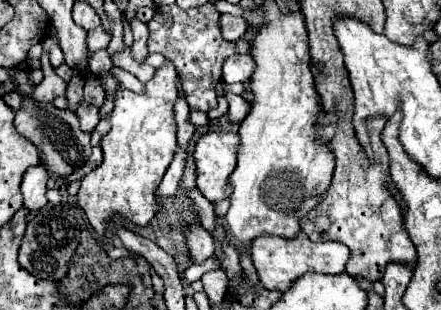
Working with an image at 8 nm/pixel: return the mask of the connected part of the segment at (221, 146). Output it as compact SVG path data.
M214 130L204 134L194 150L196 160L196 184L198 190L212 202L220 202L230 196L232 188L228 176L236 168L238 156L238 132L236 130Z

